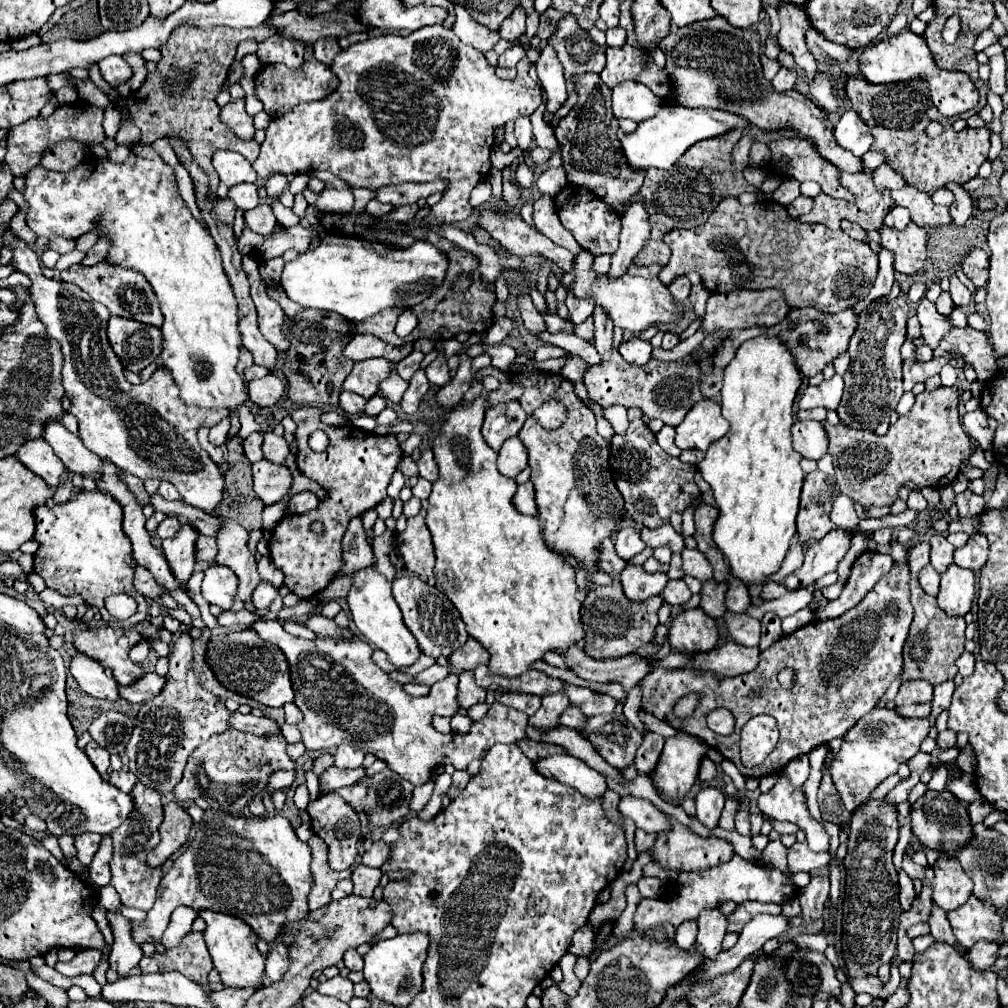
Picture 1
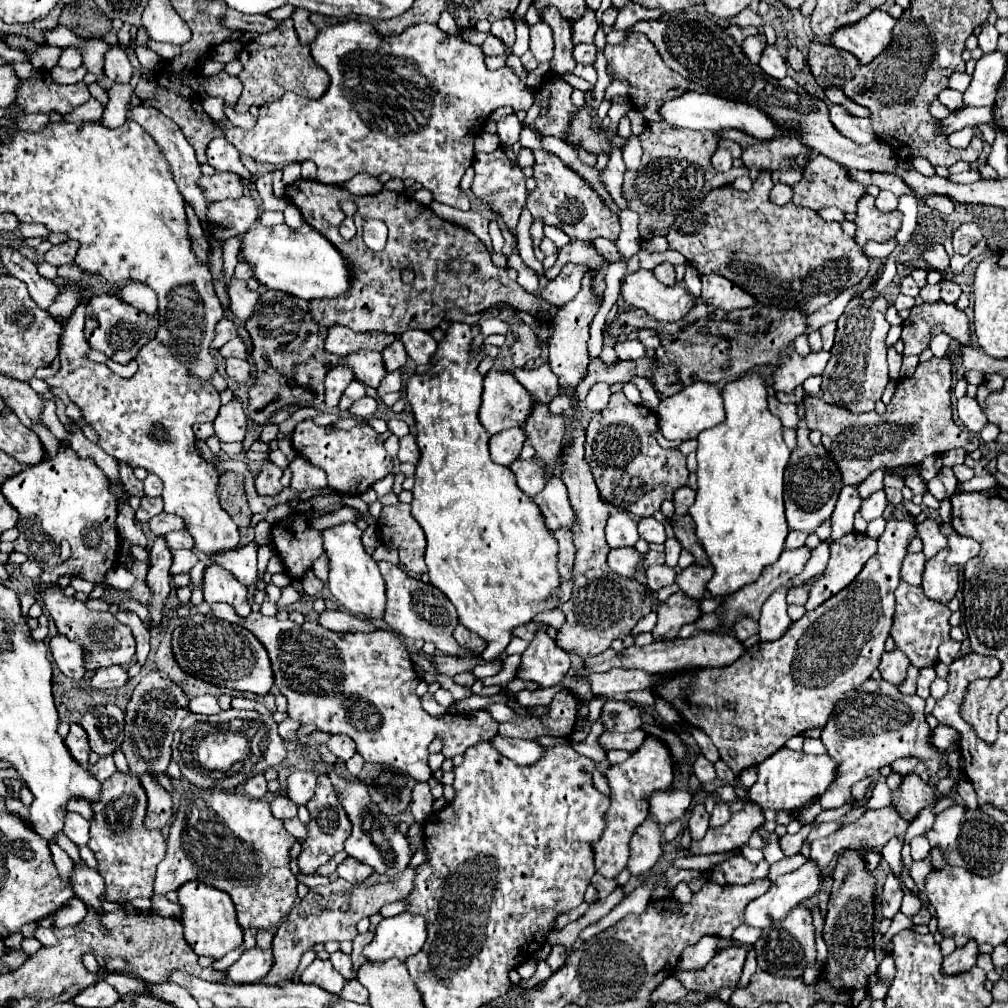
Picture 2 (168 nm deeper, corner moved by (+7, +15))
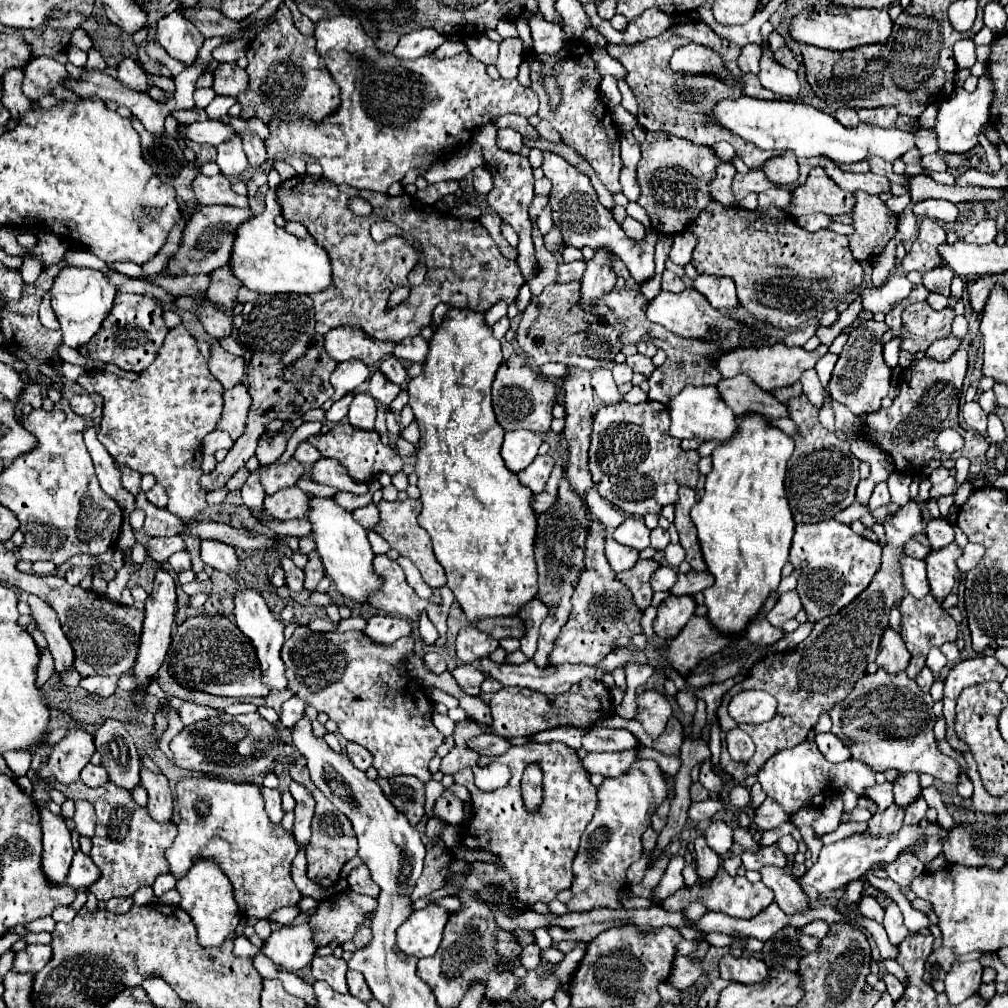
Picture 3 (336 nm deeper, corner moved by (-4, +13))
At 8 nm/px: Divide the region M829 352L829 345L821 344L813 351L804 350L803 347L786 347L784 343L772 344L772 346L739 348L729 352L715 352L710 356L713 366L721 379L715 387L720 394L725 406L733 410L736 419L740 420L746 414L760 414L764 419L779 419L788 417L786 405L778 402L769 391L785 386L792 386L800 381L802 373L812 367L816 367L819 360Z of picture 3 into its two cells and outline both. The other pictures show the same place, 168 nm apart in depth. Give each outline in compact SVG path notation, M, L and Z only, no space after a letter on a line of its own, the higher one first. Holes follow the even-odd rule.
M784 343L772 344L772 346L739 348L729 352L715 352L710 356L713 366L721 379L733 378L739 374L749 377L755 386L766 392L773 391L785 386L792 386L796 381L800 381L802 373L812 367L816 367L819 360L829 352L829 345L821 344L813 351L804 350L803 347L786 347Z
M744 374L720 379L715 387L721 401L733 410L737 420L742 419L746 414L760 414L761 417L769 420L788 417L785 404L778 402L769 392L755 386L754 382Z

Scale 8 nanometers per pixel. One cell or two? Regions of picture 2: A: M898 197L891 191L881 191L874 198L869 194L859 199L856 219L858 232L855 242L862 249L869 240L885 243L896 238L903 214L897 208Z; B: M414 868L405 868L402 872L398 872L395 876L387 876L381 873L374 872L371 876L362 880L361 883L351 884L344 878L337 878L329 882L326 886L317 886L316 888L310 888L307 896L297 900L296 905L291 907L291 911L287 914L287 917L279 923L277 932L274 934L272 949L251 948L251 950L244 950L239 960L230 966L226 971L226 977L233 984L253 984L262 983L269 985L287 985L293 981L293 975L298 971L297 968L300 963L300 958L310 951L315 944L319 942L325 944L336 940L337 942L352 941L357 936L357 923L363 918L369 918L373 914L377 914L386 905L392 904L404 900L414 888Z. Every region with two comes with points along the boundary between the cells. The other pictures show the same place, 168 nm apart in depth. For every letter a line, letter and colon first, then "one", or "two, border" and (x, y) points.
A: two, border (876, 198), (874, 203), (882, 211), (887, 212), (895, 209)
B: two, border (272, 949), (272, 964), (262, 980)

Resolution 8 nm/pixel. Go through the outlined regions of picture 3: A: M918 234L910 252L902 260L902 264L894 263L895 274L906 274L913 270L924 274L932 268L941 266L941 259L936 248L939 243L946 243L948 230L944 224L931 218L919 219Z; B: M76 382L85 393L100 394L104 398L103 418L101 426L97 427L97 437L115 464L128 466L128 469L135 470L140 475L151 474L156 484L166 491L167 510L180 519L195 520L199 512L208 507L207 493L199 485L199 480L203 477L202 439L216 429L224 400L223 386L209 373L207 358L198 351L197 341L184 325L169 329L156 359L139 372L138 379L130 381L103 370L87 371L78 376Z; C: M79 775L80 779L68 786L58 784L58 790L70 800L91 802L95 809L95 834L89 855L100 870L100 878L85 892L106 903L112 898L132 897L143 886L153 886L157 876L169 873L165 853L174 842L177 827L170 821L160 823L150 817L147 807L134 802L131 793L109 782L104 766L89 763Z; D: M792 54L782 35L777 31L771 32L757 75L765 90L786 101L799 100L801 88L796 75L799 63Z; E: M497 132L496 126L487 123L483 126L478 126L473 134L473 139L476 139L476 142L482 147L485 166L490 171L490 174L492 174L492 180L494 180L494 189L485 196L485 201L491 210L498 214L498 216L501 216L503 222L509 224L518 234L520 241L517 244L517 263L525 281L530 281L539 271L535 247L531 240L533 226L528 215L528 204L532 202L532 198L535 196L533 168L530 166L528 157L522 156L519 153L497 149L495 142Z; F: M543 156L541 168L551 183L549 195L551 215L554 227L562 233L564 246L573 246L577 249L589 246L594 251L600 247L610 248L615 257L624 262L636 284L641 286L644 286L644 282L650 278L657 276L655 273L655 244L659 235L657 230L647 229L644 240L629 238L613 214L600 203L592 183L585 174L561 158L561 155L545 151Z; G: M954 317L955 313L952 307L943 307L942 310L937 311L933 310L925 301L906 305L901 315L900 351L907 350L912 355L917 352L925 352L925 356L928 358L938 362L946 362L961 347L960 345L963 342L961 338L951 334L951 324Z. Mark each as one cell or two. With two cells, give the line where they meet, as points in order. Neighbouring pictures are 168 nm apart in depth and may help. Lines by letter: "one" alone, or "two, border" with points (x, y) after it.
A: one
B: one
C: two, border (80, 779), (90, 787), (97, 787), (108, 781)
D: two, border (767, 45), (771, 55), (778, 62), (795, 71)
E: one
F: one
G: two, border (950, 332), (946, 336), (937, 337), (925, 351)

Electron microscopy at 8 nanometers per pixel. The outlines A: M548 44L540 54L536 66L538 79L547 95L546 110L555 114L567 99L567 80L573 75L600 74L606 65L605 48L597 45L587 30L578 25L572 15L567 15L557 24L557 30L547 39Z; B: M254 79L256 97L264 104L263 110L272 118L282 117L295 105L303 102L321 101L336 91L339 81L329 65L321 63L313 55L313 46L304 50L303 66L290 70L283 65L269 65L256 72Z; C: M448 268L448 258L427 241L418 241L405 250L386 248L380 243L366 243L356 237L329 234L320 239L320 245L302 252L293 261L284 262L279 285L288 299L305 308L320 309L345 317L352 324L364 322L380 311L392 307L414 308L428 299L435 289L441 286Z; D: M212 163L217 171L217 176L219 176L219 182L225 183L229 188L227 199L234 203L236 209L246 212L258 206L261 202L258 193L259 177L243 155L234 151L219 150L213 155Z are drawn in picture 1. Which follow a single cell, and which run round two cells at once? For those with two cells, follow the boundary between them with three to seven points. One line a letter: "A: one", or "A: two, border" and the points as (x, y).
A: two, border (549, 43), (556, 51), (556, 57), (567, 79)
B: one
C: one
D: two, border (257, 184), (238, 182), (229, 188)

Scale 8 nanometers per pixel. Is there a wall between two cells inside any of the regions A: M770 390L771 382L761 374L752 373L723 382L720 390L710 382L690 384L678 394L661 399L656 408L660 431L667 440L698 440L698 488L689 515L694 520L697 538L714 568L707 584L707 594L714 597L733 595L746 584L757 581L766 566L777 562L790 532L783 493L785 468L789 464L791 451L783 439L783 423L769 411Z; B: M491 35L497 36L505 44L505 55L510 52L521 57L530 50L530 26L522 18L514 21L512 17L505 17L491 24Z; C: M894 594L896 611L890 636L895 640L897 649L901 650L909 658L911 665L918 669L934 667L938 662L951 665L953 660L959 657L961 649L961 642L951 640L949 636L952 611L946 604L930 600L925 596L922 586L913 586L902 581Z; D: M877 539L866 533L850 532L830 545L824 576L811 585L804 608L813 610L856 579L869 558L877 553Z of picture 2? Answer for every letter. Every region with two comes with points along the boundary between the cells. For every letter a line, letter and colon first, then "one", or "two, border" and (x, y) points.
A: two, border (720, 390), (719, 393), (725, 412), (724, 420), (717, 425), (702, 430), (696, 438)
B: two, border (514, 21), (515, 38), (510, 49), (511, 51)
C: two, border (950, 639), (947, 639), (937, 649), (940, 661)
D: one

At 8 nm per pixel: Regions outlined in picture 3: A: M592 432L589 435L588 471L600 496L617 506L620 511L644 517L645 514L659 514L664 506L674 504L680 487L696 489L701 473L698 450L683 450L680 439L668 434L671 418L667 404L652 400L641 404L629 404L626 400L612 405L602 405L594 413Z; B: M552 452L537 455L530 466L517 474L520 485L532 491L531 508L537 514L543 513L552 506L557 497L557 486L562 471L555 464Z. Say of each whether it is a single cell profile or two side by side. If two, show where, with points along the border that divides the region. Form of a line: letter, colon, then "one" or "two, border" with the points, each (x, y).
A: one
B: two, border (555, 464), (544, 482), (543, 488), (533, 494)

